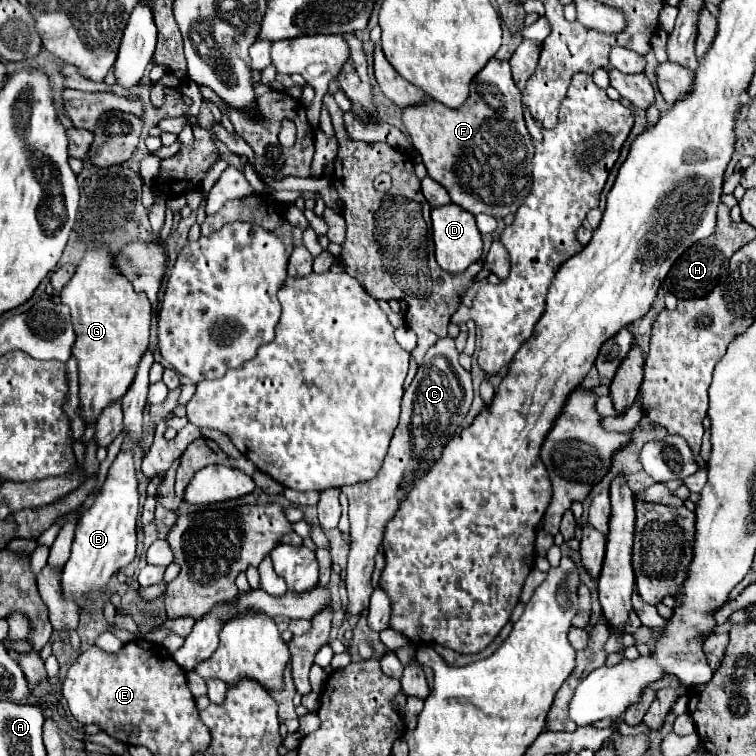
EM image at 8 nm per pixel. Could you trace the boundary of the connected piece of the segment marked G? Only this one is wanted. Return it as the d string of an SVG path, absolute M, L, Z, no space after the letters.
M104 246L84 254L60 298L62 304L70 308L76 332L72 356L78 362L80 416L88 428L98 420L102 410L120 400L134 382L138 362L148 350L152 306L146 294L136 294L132 284L116 272L114 256Z

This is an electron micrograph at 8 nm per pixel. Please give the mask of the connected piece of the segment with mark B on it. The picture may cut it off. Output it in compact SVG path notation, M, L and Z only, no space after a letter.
M120 452L112 462L106 482L100 494L94 498L92 506L84 510L78 518L76 536L72 542L72 554L62 572L62 588L74 602L80 596L96 596L110 576L130 564L136 556L136 518L138 518L138 480L134 468L134 456L130 452Z

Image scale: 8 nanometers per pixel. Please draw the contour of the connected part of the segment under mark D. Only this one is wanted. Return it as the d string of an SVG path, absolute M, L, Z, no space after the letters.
M456 204L438 206L432 210L432 238L436 244L438 266L450 274L464 272L470 264L478 262L482 256L482 238L476 228L476 220L470 212Z

